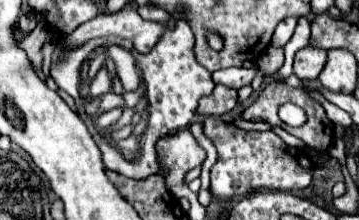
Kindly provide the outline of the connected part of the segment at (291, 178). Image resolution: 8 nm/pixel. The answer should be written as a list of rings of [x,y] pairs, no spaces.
[[[207,117],[203,133],[217,147],[217,163],[211,167],[211,193],[221,201],[231,201],[237,195],[249,195],[257,189],[293,191],[305,189],[311,183],[313,161],[301,149],[287,147],[273,131],[241,131],[227,125],[221,117]]]

